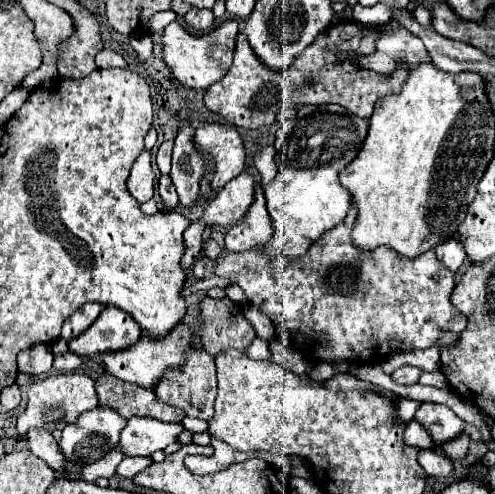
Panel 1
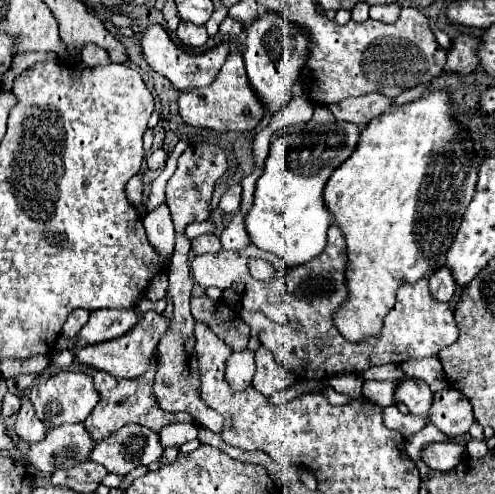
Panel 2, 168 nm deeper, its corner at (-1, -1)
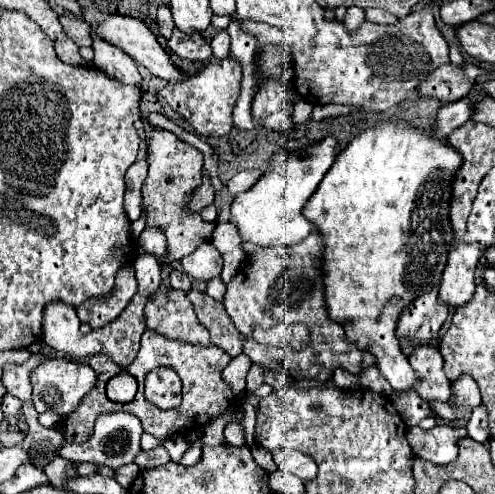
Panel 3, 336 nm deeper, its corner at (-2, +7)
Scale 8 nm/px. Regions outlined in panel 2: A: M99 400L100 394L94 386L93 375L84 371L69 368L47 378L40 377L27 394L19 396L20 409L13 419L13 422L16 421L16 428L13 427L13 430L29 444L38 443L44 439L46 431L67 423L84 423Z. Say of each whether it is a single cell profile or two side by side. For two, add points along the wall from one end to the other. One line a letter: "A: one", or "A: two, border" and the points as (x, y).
A: two, border (27, 393), (37, 418), (47, 430)

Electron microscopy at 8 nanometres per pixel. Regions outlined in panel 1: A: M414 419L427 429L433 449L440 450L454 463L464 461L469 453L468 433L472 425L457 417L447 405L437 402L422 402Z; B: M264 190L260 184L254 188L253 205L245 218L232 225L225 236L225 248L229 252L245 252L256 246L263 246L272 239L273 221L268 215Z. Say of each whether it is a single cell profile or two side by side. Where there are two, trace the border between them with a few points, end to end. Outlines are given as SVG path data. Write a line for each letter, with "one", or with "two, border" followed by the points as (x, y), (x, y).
A: two, border (467, 434), (463, 433), (446, 442), (440, 450)
B: one

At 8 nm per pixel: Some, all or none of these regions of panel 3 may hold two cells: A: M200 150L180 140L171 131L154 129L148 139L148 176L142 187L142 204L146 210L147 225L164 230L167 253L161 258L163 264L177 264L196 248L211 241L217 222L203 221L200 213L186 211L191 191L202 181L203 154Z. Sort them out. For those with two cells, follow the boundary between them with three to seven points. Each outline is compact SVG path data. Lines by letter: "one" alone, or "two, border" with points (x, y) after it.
A: one

